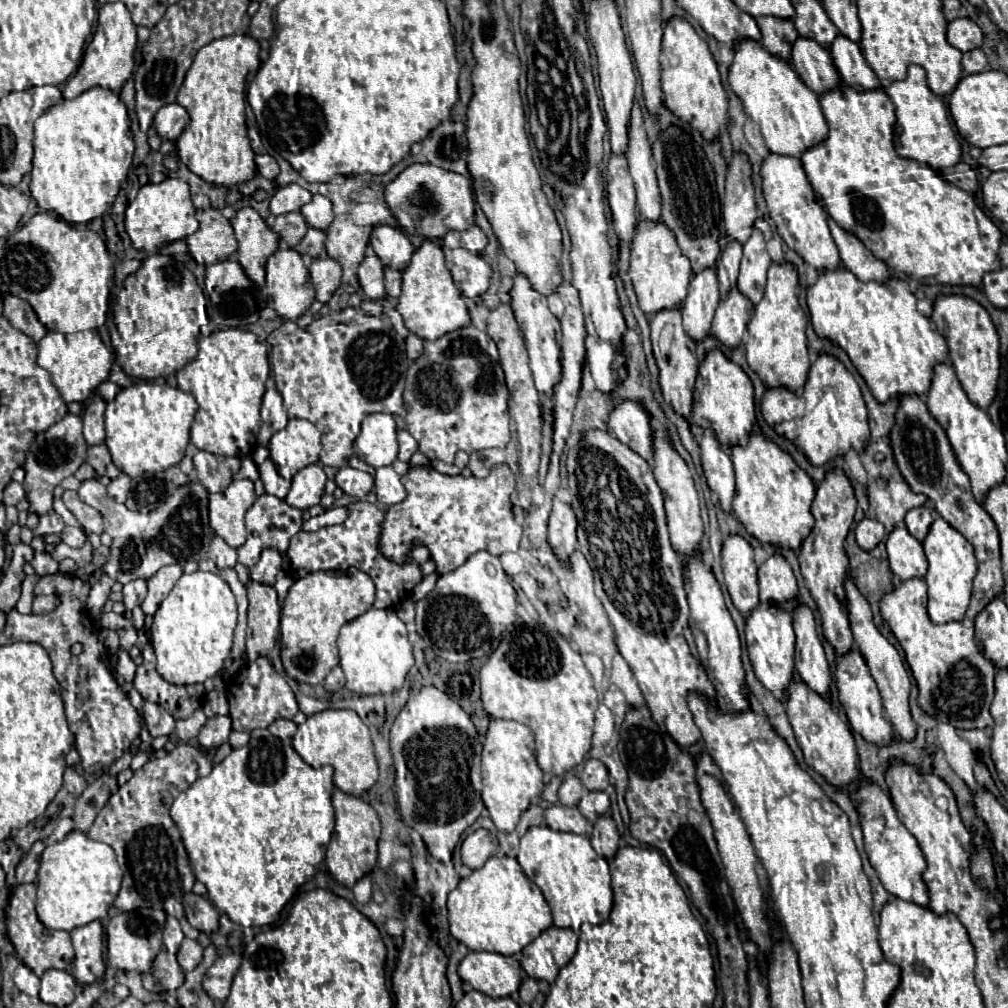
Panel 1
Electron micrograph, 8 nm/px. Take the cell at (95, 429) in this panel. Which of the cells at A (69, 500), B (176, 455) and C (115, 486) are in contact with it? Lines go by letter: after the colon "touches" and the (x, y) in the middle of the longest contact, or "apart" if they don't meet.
A: apart
B: touches (104, 422)
C: apart

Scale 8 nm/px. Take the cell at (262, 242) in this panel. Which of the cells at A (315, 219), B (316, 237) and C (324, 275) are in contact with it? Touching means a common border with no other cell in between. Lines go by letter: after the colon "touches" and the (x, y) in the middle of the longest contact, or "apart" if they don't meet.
A: apart
B: apart
C: apart

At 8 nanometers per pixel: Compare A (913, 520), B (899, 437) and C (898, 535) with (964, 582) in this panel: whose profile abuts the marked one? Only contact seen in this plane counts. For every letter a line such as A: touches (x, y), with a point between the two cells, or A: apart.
A: touches (929, 528)
B: touches (974, 555)
C: touches (925, 558)

